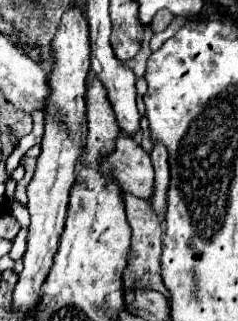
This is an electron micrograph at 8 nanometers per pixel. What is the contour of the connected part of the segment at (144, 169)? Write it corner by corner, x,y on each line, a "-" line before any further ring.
120,136
116,140
116,150
102,160
102,172
110,172
124,192
142,200
152,198
154,168
150,154
144,152
130,136

